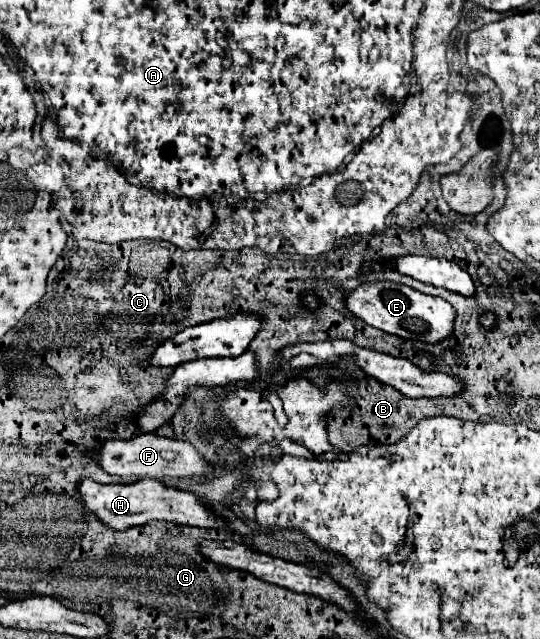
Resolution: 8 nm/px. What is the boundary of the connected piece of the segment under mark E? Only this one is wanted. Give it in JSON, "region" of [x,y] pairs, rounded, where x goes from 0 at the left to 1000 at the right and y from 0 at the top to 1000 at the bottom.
{"region":[[[702,440],[702,443],[680,443],[665,446],[657,455],[650,455],[639,468],[643,484],[661,493],[669,502],[676,502],[687,512],[698,512],[713,521],[735,524],[750,534],[783,534],[783,537],[813,537],[839,524],[843,512],[843,484],[824,468],[783,462],[754,446],[724,443],[724,440]]]}

